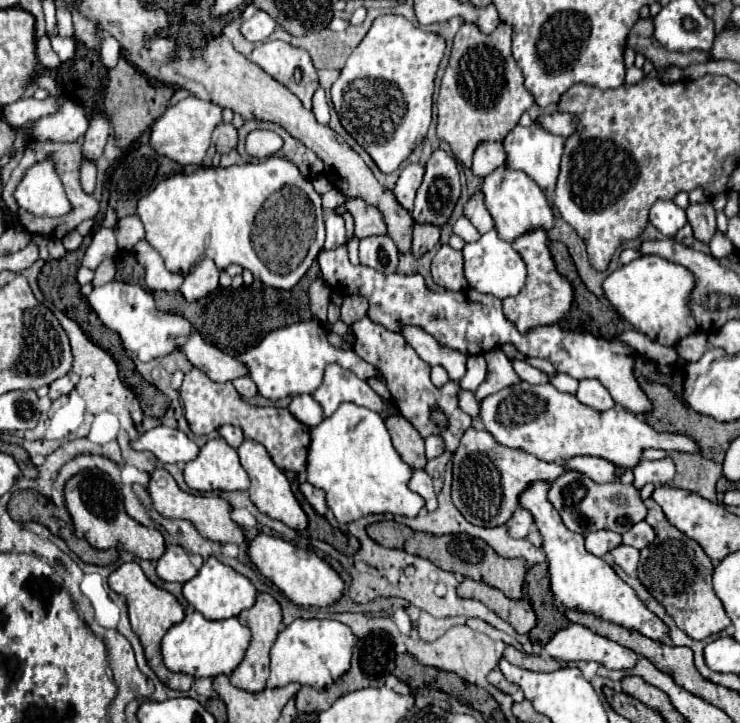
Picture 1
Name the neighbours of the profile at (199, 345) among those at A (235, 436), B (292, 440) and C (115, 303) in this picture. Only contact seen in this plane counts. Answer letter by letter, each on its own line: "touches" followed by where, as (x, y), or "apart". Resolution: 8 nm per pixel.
A: apart
B: touches (208, 375)
C: touches (184, 339)

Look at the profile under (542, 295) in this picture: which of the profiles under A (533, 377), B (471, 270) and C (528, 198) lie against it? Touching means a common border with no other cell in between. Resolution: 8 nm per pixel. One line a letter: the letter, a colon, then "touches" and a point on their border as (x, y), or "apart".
A: apart
B: touches (526, 271)
C: touches (528, 231)

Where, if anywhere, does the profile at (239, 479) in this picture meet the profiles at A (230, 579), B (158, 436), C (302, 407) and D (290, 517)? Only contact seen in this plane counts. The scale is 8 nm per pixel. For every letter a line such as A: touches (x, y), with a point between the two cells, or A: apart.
A: apart
B: touches (192, 459)
C: apart
D: touches (243, 469)

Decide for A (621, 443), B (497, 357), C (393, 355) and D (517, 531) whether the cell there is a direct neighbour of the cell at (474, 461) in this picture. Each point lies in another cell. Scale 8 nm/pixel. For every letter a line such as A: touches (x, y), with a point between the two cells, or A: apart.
A: touches (518, 447)
B: apart
C: touches (461, 437)
D: touches (511, 515)

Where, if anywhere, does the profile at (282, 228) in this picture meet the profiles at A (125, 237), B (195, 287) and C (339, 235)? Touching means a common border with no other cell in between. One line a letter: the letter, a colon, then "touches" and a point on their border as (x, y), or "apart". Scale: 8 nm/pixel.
A: touches (142, 224)
B: touches (201, 260)
C: touches (324, 230)

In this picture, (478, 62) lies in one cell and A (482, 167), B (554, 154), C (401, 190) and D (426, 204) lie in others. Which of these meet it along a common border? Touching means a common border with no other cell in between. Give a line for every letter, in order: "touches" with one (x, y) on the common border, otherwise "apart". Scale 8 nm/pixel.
A: touches (476, 147)
B: touches (509, 132)
C: apart
D: touches (455, 158)

